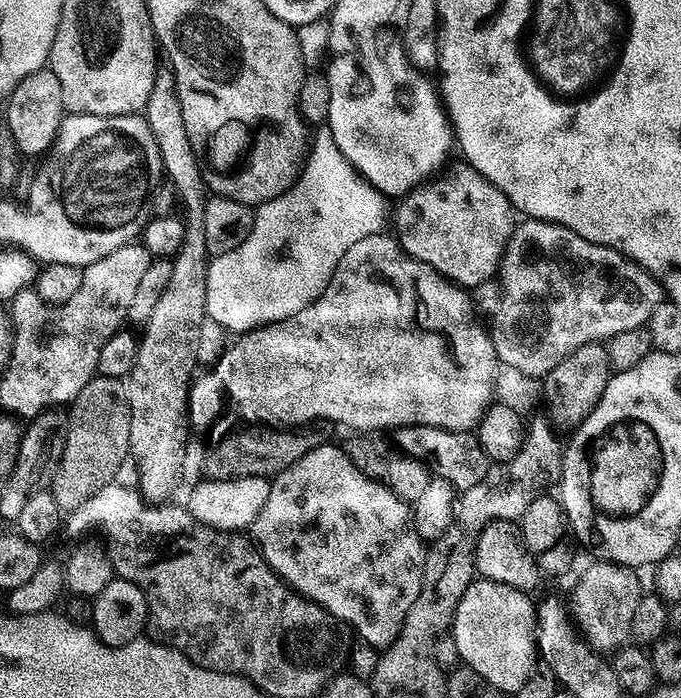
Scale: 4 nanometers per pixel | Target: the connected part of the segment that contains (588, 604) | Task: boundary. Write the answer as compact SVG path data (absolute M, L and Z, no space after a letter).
M592 562L576 584L571 605L574 607L574 623L581 636L601 653L608 654L627 645L632 636L634 610L642 595L640 580L635 571L625 564Z

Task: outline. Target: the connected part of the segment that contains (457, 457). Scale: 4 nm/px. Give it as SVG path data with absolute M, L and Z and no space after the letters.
M411 424L405 428L395 429L394 436L397 446L400 447L397 449L403 455L425 464L433 476L450 482L450 486L455 488L457 493L470 490L470 486L478 486L478 482L486 478L490 461L471 431L451 432L438 426Z

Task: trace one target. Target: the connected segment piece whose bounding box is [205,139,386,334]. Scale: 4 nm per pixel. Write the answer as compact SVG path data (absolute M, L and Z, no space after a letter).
M327 139L324 140L318 141L317 144L315 141L309 147L304 166L300 169L300 177L296 179L296 183L292 187L287 188L278 198L268 200L255 209L252 217L252 229L248 237L242 242L242 246L230 250L230 254L211 257L208 266L208 277L206 278L205 300L207 319L211 323L213 320L218 327L225 328L228 332L236 332L232 334L243 334L245 332L253 332L253 330L260 328L264 324L273 324L274 322L285 320L294 314L298 314L298 310L302 310L310 302L314 302L326 290L326 286L330 282L330 278L334 274L338 262L342 262L342 254L346 254L346 250L350 250L350 246L354 246L354 242L358 242L362 238L370 238L370 234L374 234L375 232L385 231L384 204L386 204L386 197L373 184L369 184L357 172L356 167L335 146L330 146L329 141Z

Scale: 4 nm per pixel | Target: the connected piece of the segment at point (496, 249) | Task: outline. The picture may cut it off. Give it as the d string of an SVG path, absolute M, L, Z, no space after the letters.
M463 166L449 176L435 179L422 184L415 191L399 201L396 208L396 229L394 235L400 241L407 256L412 256L418 262L426 262L438 274L453 284L459 284L465 290L473 290L479 284L495 277L504 261L504 251L510 242L518 223L518 213L512 207L506 194L498 190L481 172L471 166Z

